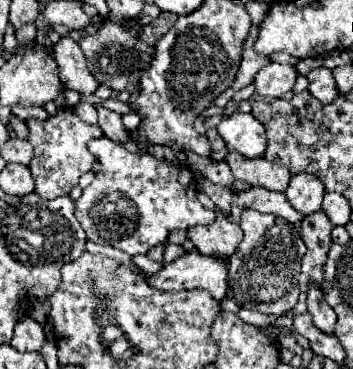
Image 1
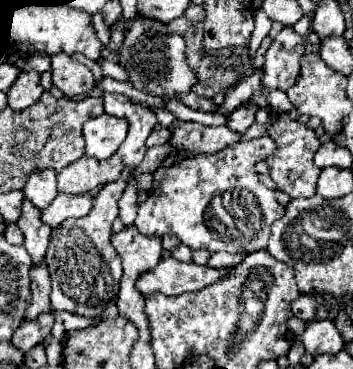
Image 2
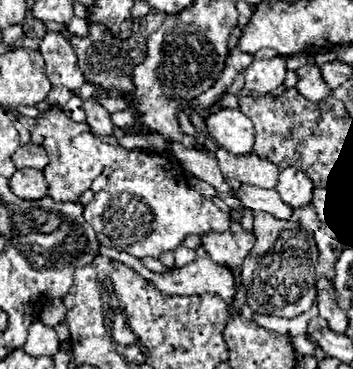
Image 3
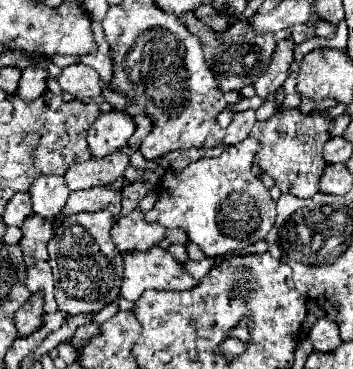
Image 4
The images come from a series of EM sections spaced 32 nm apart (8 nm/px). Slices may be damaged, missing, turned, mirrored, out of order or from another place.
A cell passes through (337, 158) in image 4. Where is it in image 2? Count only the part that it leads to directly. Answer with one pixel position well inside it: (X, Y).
(329, 155)

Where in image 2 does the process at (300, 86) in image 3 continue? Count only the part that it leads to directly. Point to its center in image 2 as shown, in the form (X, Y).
(26, 91)

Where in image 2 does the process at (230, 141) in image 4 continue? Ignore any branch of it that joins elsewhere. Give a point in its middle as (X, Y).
(241, 118)

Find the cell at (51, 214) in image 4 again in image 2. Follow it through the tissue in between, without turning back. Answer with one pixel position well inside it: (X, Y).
(40, 189)

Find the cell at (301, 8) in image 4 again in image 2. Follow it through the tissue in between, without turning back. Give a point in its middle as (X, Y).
(287, 11)

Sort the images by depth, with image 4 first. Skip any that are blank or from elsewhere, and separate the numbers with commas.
4, 1, 3, 2

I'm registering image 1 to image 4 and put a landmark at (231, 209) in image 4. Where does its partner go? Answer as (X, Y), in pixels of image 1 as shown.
(121, 209)

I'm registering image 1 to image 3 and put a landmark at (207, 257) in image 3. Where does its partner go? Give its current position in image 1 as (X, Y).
(194, 253)

